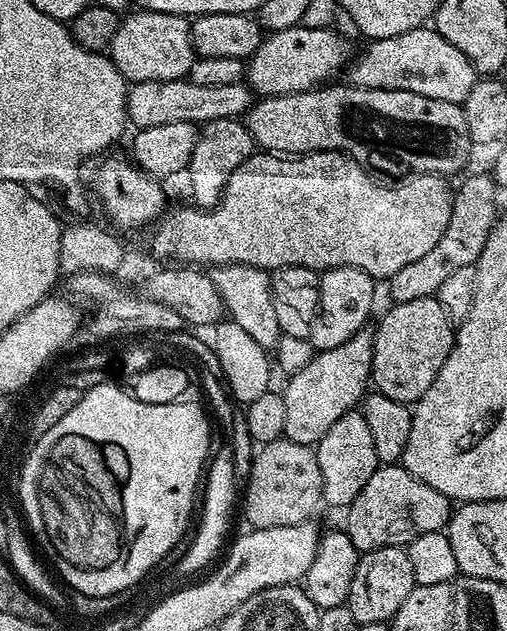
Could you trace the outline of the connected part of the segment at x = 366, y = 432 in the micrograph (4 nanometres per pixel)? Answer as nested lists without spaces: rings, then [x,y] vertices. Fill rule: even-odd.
[[[359,410],[343,414],[327,434],[315,446],[319,474],[323,474],[322,501],[333,508],[348,509],[355,498],[359,498],[359,490],[367,486],[367,478],[375,474],[379,461],[375,454],[375,442],[371,438],[371,430],[367,426],[367,418]]]

